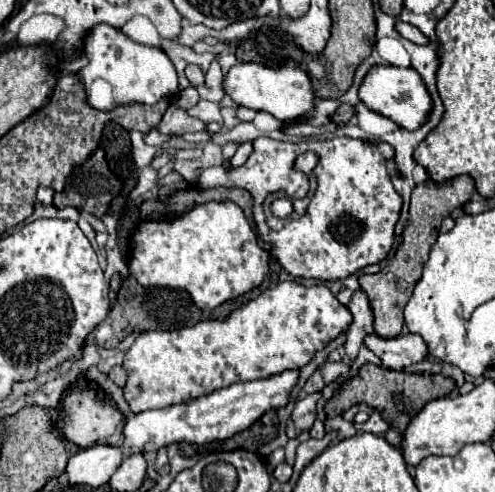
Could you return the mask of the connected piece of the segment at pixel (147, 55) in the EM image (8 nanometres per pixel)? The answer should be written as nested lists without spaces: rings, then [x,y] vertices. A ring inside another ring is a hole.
[[[99,25],[95,27],[95,31],[91,31],[91,35],[87,35],[85,55],[89,57],[89,65],[77,73],[79,79],[85,81],[85,87],[89,87],[95,79],[107,79],[113,87],[117,105],[153,105],[159,99],[163,99],[163,95],[171,93],[175,97],[179,93],[177,75],[171,59],[167,59],[167,55],[163,55],[161,49],[135,43],[123,31],[111,25]]]

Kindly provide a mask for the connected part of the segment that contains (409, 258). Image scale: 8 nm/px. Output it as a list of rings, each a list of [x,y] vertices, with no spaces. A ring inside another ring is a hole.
[[[461,175],[451,181],[443,181],[443,183],[425,181],[413,189],[411,209],[409,209],[409,215],[411,215],[409,225],[403,231],[403,243],[399,245],[397,253],[387,261],[387,265],[379,273],[359,275],[359,285],[367,293],[373,315],[375,315],[375,335],[379,335],[383,339],[393,339],[399,335],[399,331],[403,327],[403,309],[405,309],[407,301],[411,299],[417,281],[421,279],[423,263],[427,261],[431,245],[435,243],[435,239],[439,235],[441,221],[453,209],[467,203],[473,193],[475,193],[475,181],[469,175]]]

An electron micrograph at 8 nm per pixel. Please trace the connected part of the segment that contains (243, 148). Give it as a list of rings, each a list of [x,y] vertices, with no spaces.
[[[241,143],[237,153],[231,157],[231,165],[235,165],[235,167],[243,165],[249,159],[249,155],[251,155],[251,143]]]

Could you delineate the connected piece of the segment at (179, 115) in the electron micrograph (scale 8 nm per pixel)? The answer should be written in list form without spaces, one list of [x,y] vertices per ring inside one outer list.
[[[175,103],[169,105],[169,109],[163,115],[161,125],[157,127],[161,133],[175,133],[175,135],[183,135],[187,131],[205,131],[205,123],[201,119],[189,117],[187,111],[183,111],[181,107],[177,107]]]

